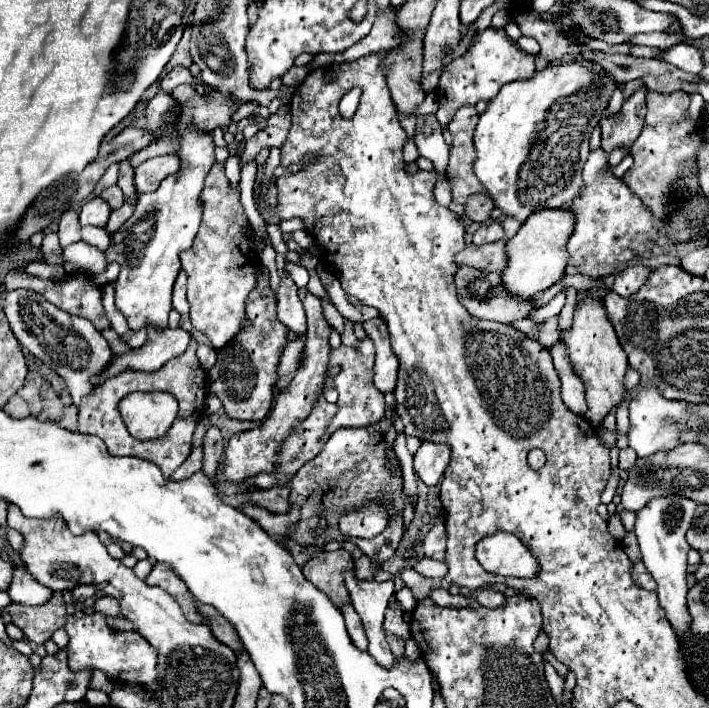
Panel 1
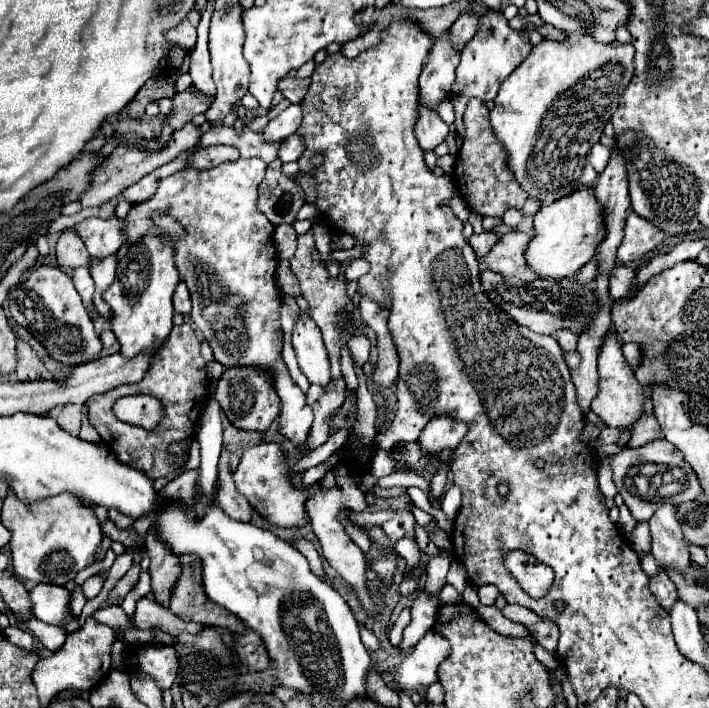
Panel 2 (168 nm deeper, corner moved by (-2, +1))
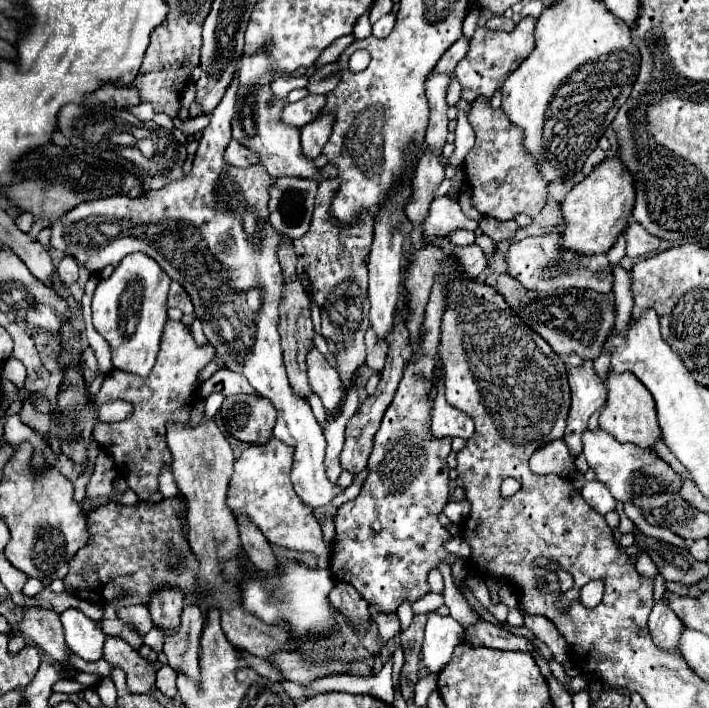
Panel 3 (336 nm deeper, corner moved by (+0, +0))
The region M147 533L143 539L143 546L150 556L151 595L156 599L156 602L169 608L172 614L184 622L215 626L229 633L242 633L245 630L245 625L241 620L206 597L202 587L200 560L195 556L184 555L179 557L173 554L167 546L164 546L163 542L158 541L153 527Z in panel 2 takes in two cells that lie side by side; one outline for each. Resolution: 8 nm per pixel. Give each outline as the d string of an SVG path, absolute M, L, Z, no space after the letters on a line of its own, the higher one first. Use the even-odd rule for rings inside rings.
M153 527L147 533L143 546L150 556L151 595L160 605L168 607L172 588L181 572L179 556L173 554L163 542L158 541Z
M184 555L179 557L179 562L181 572L176 580L176 585L172 588L167 607L171 610L172 614L175 614L176 617L184 620L184 622L193 622L203 626L215 626L229 633L242 633L245 630L245 625L241 620L206 597L202 587L200 560L195 556Z

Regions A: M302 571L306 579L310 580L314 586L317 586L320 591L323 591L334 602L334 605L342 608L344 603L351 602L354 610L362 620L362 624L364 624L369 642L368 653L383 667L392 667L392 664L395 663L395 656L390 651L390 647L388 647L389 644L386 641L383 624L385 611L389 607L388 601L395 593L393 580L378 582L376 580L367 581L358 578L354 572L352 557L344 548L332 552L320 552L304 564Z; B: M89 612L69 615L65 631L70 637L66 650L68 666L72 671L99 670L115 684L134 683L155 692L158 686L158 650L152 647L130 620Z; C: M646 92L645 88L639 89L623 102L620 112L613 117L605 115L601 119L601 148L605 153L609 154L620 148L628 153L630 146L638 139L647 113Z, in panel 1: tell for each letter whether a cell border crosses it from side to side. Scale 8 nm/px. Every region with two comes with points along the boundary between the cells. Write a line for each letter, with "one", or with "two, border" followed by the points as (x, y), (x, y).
A: two, border (353, 572), (346, 569), (342, 573), (350, 601)
B: two, border (105, 616), (105, 622), (112, 628), (135, 632)
C: one

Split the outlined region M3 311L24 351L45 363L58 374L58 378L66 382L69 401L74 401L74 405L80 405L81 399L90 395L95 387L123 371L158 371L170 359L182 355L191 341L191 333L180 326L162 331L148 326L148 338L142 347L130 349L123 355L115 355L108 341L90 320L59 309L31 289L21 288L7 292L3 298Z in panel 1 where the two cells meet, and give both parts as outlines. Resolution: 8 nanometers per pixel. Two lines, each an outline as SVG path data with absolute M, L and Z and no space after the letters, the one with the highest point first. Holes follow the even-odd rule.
M31 289L7 292L3 298L3 311L24 351L56 372L58 378L66 382L69 401L80 405L81 399L94 389L92 378L100 375L115 355L102 333L90 320L59 309Z
M148 326L146 333L148 338L142 347L111 357L108 367L100 375L92 378L94 388L120 375L123 371L145 371L145 373L158 371L170 359L182 355L191 341L191 333L181 329L180 326L162 329L162 331Z

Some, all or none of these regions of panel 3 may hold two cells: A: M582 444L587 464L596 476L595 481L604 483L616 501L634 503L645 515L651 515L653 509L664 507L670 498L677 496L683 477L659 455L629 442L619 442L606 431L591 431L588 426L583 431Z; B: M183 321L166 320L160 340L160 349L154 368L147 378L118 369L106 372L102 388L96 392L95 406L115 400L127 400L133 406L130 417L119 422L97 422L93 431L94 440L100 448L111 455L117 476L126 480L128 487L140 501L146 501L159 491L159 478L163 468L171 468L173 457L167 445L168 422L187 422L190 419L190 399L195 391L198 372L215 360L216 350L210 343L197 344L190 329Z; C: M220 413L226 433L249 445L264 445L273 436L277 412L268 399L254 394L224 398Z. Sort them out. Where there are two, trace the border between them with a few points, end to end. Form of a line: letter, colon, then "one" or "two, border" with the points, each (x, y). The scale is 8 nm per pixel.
A: one
B: one
C: one

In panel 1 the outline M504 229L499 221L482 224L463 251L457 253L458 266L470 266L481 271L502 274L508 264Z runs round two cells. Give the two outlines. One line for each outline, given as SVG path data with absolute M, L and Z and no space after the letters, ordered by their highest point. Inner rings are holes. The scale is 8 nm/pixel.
M492 221L482 224L480 229L473 234L470 243L476 246L487 245L487 243L494 243L505 236L504 229L499 221Z
M503 237L494 243L476 246L468 242L463 251L457 253L455 260L458 266L470 266L481 271L497 272L502 274L508 264L506 245L509 238Z

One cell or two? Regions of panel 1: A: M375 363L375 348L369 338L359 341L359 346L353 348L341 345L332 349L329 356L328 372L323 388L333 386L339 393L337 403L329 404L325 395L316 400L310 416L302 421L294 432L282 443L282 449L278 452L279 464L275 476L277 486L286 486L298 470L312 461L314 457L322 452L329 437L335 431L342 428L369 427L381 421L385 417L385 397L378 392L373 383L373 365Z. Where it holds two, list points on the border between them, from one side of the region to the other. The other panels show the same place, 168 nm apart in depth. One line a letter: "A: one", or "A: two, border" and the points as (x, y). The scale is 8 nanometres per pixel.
A: one

